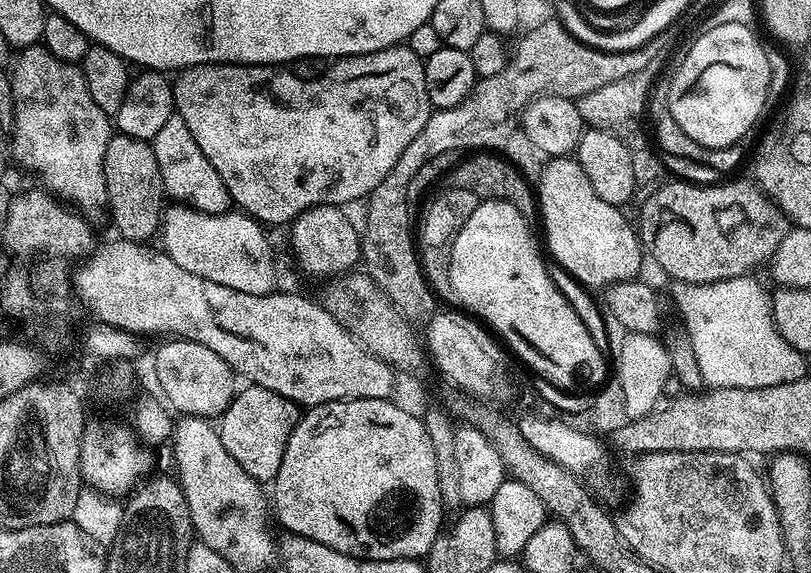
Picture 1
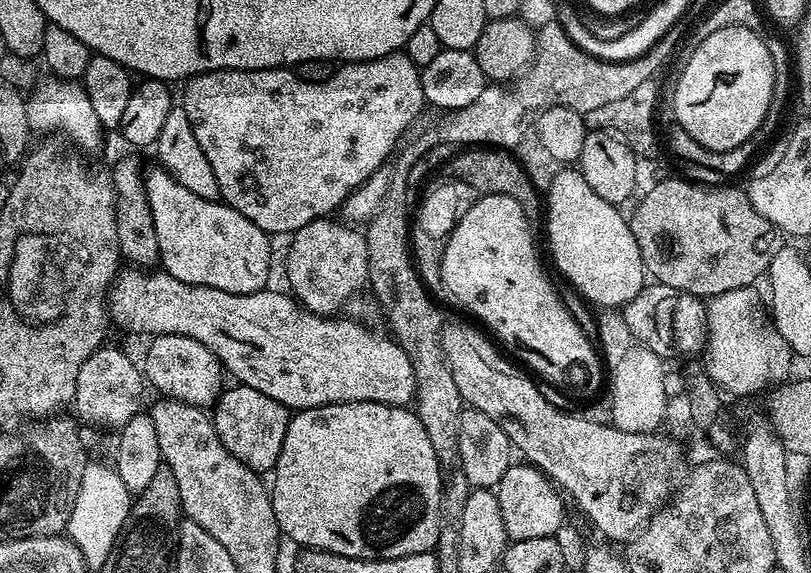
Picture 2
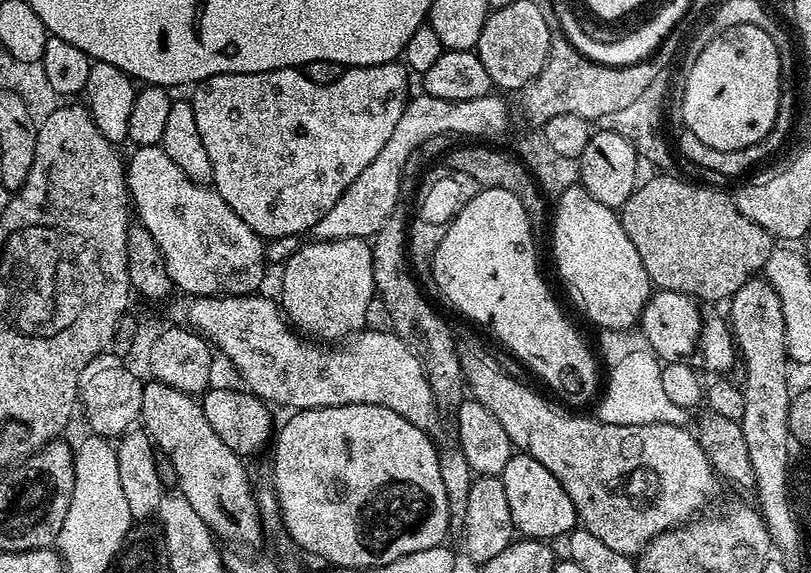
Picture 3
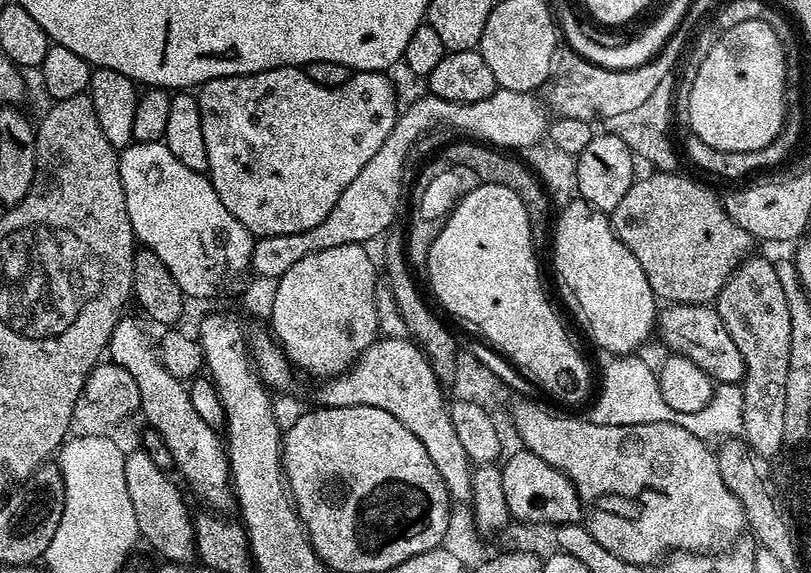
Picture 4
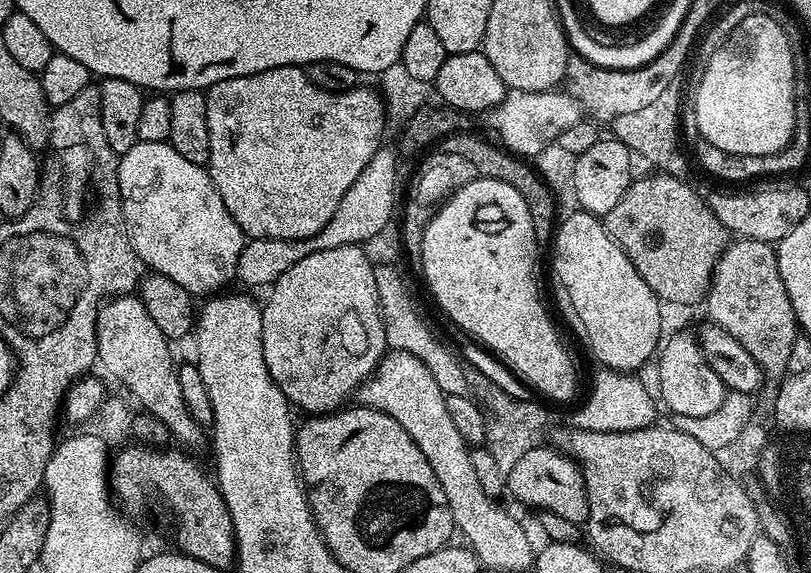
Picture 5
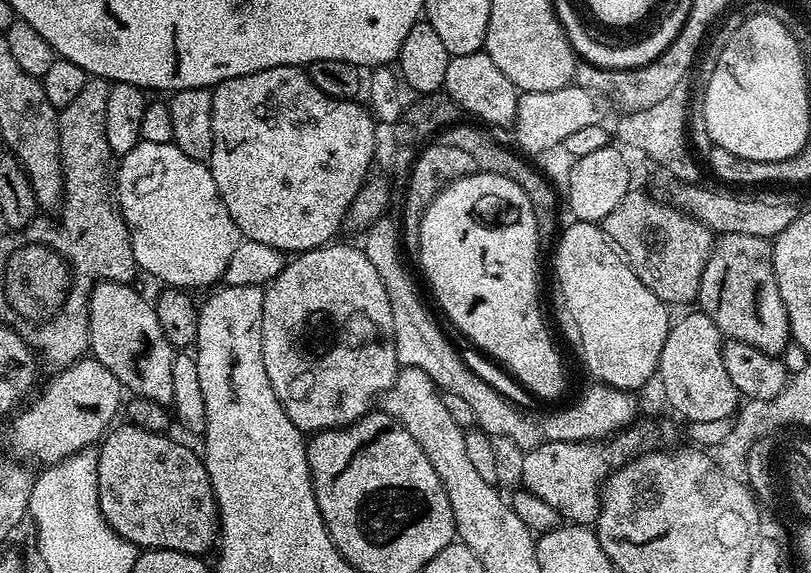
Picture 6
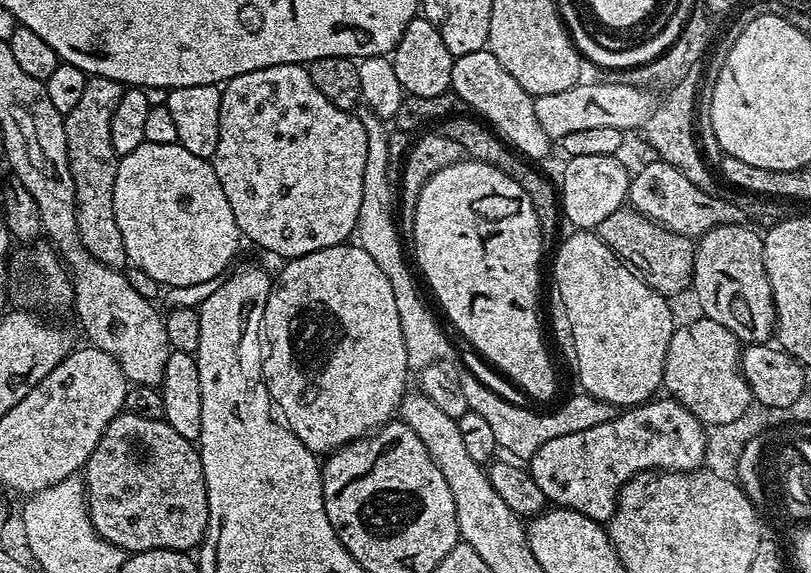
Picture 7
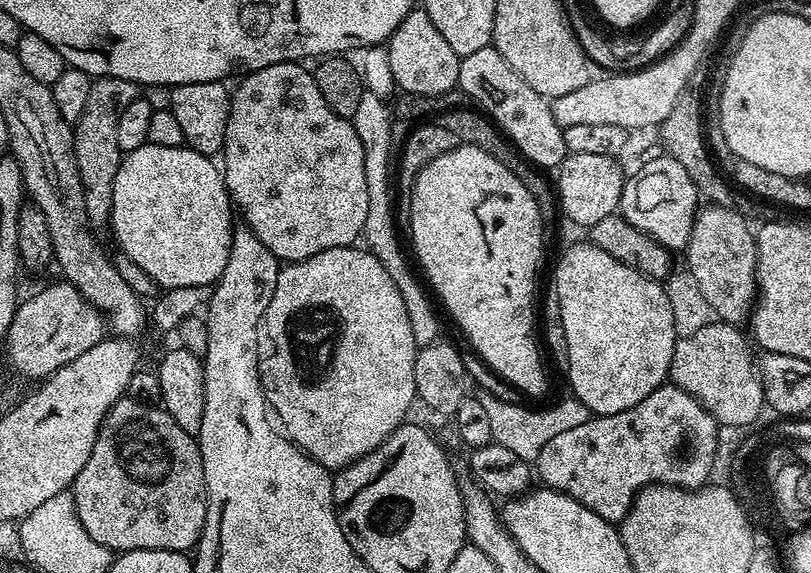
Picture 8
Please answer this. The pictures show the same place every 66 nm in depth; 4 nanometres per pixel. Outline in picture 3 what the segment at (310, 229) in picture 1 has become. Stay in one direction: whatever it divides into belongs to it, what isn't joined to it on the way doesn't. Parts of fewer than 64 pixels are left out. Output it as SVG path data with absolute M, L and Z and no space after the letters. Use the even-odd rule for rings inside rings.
M358 237L337 240L315 240L301 243L288 260L283 262L284 277L280 280L278 303L293 329L316 342L340 342L359 333L368 320L368 307L374 304L374 270L372 246L367 239Z

